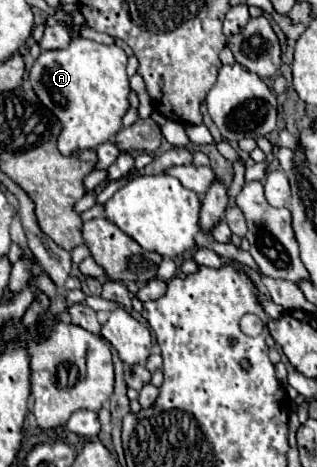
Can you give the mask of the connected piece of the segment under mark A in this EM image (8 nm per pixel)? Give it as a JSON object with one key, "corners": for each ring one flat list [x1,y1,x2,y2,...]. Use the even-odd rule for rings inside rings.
{"corners":[[72,38,70,46,64,50,46,50,38,56,30,70,30,82,36,92,36,96,42,100,42,104,48,110,54,110,54,114,60,118,64,124,62,134,58,138,58,150,64,156,74,156,74,152,82,152,88,148,96,148,102,142,112,140,118,130,122,128,122,118,126,114,128,106,128,76,126,76,126,62,128,56,124,50,116,44,98,44,94,40,84,40,84,38]]}

